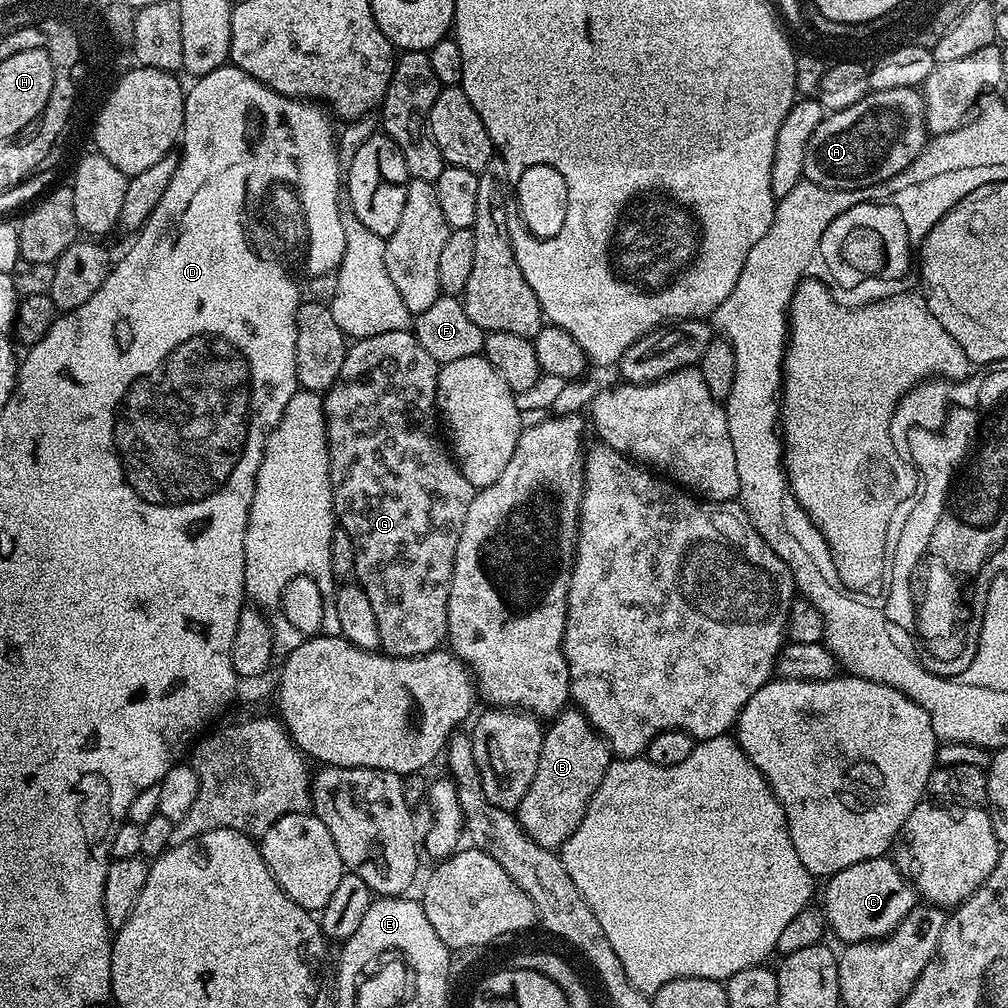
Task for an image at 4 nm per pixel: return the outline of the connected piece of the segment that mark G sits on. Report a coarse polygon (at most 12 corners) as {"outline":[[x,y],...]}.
{"outline":[[411,331],[323,393],[332,510],[389,656],[448,634],[477,489]]}

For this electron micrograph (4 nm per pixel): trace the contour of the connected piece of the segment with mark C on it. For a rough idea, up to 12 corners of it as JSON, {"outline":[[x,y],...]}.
{"outline":[[888,856],[827,877],[822,911],[845,945],[893,932],[918,893]]}

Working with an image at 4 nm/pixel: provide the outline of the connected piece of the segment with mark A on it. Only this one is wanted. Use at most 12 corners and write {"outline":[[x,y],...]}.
{"outline":[[920,88],[829,112],[804,179],[849,192],[904,173],[928,145]]}

